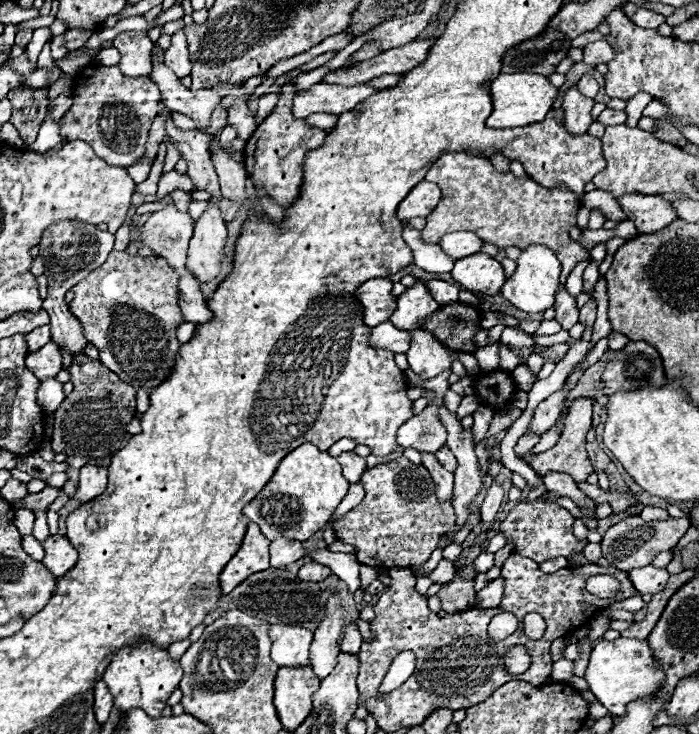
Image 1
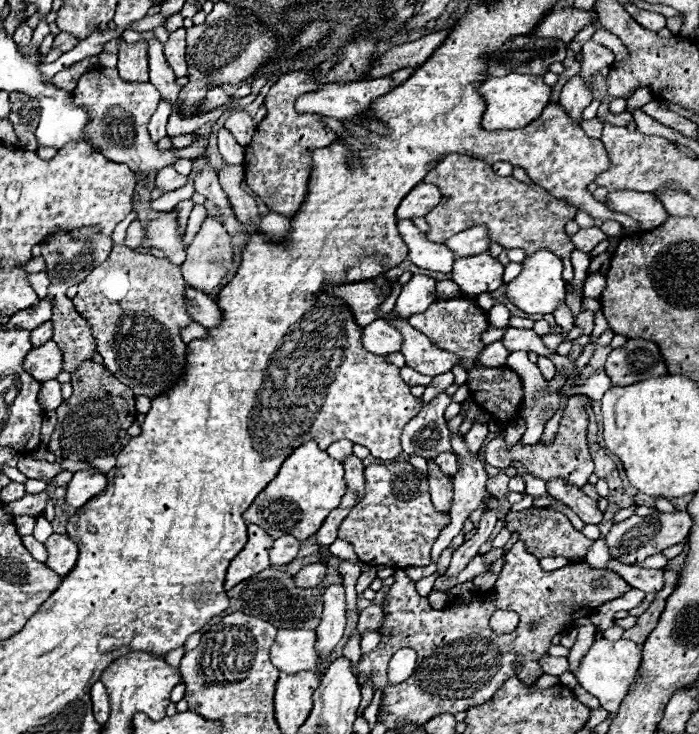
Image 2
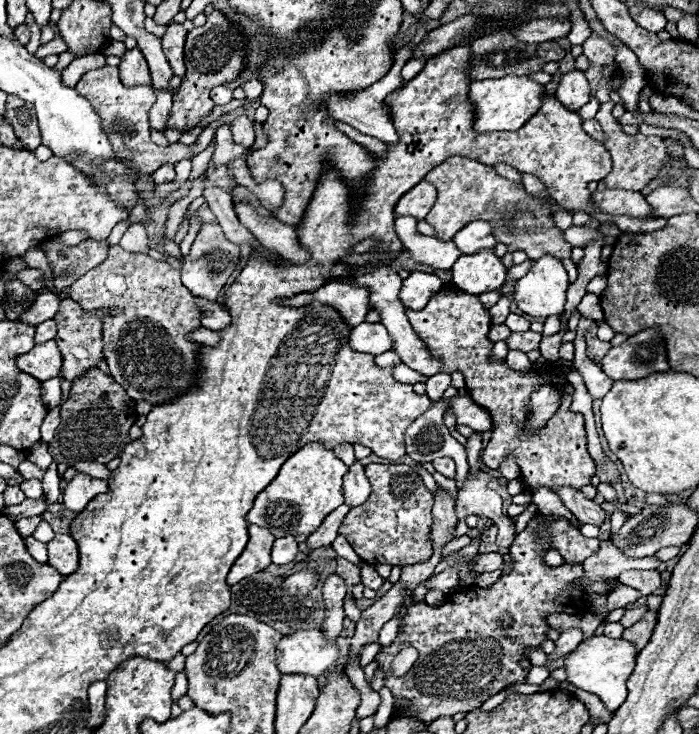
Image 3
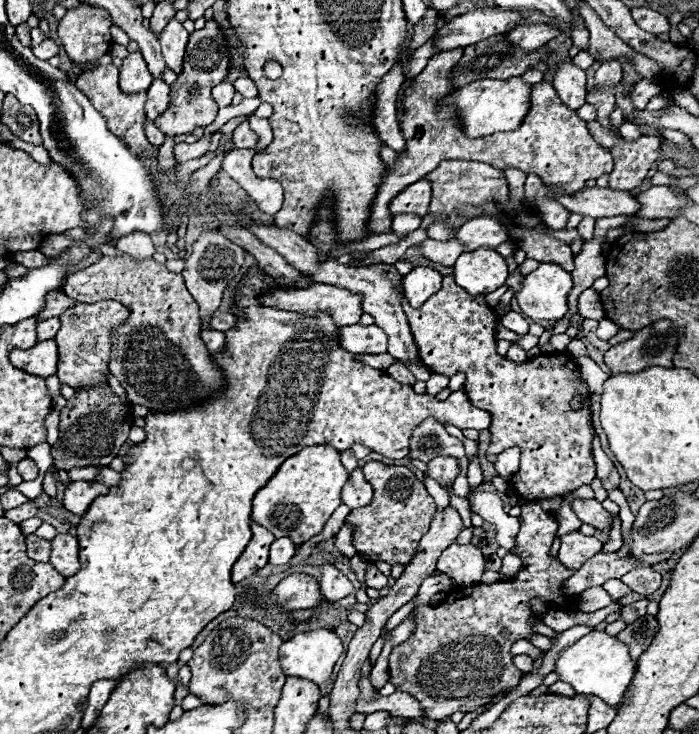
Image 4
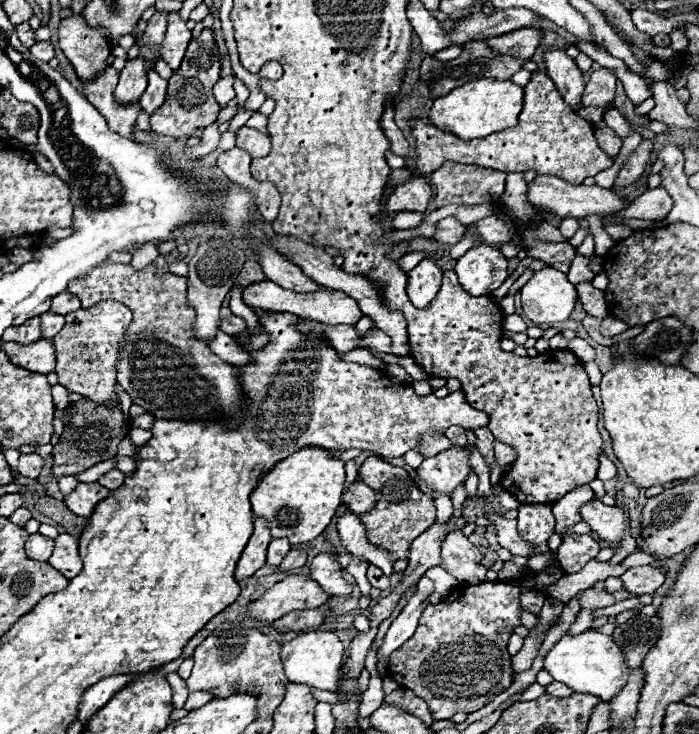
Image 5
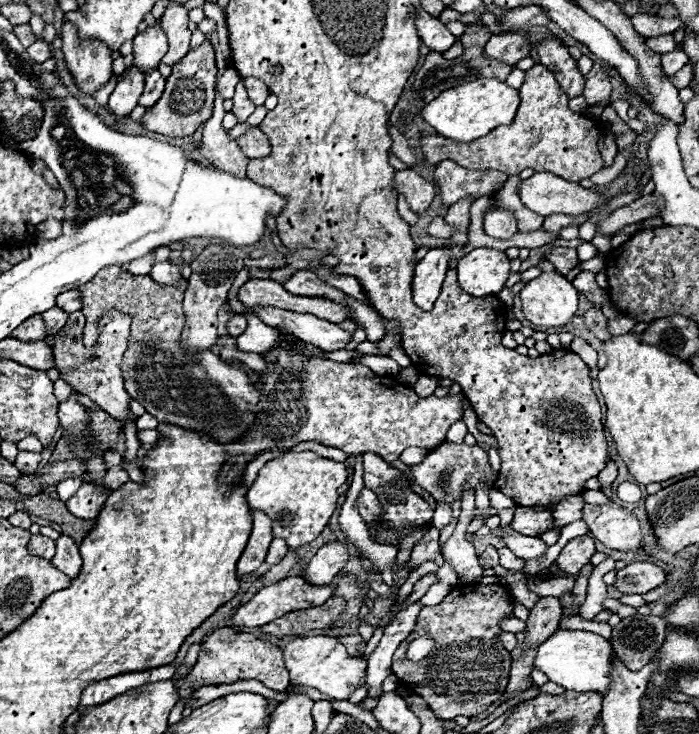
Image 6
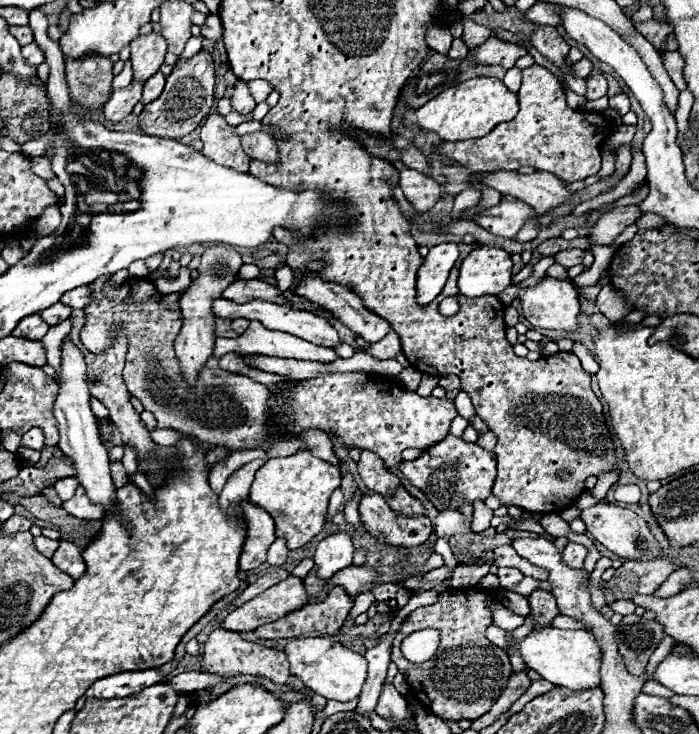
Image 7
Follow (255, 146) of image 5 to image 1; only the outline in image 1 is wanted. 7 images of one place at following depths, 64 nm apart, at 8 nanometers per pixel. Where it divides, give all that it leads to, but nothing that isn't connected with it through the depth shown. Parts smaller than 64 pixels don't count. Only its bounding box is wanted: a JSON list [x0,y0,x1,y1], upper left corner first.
[228,102,256,140]

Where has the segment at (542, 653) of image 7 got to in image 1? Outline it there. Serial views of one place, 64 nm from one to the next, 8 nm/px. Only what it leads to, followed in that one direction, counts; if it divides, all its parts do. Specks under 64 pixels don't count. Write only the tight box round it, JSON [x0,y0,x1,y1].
[586,638,664,716]

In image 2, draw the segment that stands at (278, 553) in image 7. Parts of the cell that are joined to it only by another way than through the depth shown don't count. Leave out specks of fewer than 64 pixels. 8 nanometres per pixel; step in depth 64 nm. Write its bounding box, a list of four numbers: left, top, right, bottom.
[270,536,300,566]

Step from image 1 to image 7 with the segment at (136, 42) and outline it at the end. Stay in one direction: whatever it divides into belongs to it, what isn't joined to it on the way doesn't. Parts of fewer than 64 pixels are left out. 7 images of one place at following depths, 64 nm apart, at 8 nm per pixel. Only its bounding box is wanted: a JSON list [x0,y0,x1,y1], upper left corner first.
[102,80,142,122]

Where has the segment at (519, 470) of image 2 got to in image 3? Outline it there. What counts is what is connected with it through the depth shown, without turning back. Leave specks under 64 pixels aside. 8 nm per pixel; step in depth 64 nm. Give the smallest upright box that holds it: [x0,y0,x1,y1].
[530,488,576,522]

